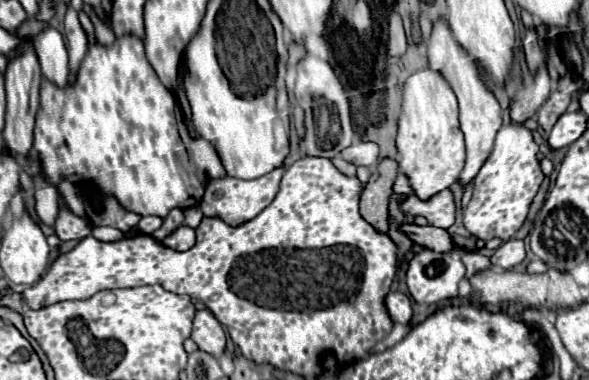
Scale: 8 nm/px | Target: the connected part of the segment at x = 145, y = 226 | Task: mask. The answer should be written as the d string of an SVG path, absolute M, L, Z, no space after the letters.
M142 217L140 223L138 223L138 229L148 235L148 233L156 231L160 225L162 225L162 219L160 217Z

